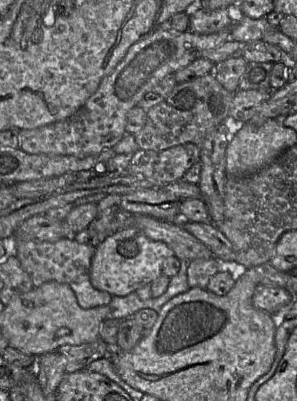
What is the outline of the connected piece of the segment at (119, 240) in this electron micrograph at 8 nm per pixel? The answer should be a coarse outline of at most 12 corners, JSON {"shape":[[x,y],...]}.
{"shape":[[137,228],[97,246],[91,284],[126,296],[158,279],[172,255]]}

